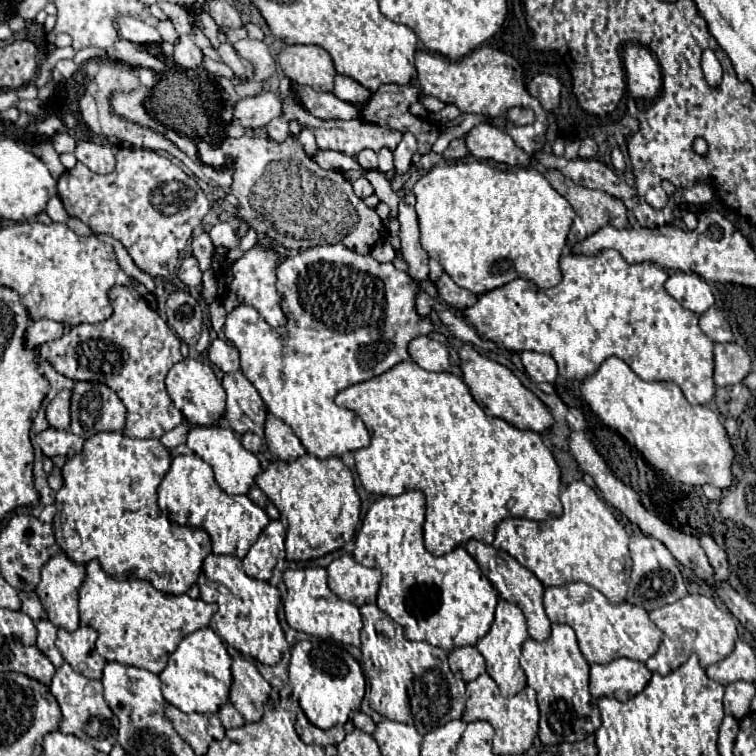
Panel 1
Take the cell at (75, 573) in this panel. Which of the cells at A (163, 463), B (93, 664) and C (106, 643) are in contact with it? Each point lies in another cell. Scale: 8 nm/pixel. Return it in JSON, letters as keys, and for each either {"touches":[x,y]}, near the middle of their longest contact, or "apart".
{"A":{"touches":[72,560]},"B":{"touches":[68,630]},"C":{"touches":[77,595]}}

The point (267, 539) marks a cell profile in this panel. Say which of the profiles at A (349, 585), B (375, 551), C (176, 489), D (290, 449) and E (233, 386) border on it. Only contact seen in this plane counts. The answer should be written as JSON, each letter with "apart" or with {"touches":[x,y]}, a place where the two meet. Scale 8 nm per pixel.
{"A":"apart","B":"apart","C":{"touches":[257,539]},"D":"apart","E":"apart"}

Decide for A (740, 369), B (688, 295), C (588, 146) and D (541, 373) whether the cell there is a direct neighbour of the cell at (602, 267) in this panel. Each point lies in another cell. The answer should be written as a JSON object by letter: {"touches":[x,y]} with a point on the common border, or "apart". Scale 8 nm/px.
{"A":{"touches":[713,365]},"B":{"touches":[675,298]},"C":"apart","D":{"touches":[547,354]}}

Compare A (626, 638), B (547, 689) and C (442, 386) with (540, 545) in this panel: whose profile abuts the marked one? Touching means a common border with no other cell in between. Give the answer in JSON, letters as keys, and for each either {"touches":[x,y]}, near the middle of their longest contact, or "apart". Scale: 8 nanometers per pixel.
{"A":{"touches":[589,586]},"B":"apart","C":{"touches":[530,518]}}

